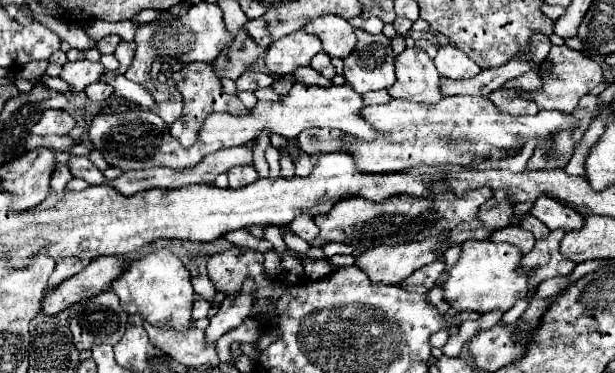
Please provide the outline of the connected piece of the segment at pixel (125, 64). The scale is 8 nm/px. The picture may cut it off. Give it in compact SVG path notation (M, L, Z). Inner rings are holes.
M119 42L119 46L117 46L117 50L115 50L115 58L119 60L119 70L117 72L107 72L109 76L117 76L117 74L125 74L127 72L127 68L129 68L129 64L131 64L131 60L133 60L133 54L135 54L135 42Z

